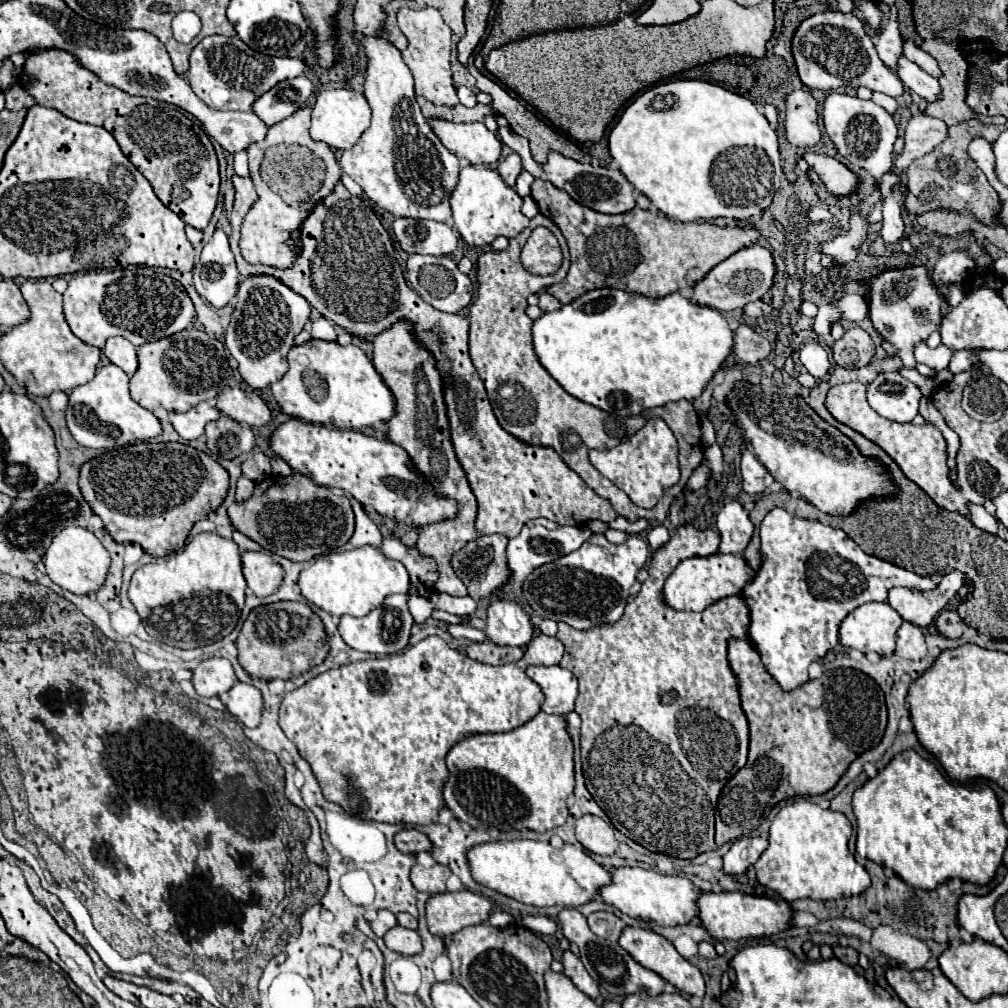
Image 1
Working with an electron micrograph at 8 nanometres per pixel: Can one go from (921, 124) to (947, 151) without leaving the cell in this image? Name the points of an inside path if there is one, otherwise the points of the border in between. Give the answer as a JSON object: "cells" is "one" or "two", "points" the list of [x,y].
{"cells":"two","points":[[904,178],[906,170],[916,158],[928,155],[928,152],[932,152],[936,146],[946,141],[946,138],[949,136],[949,127]]}

